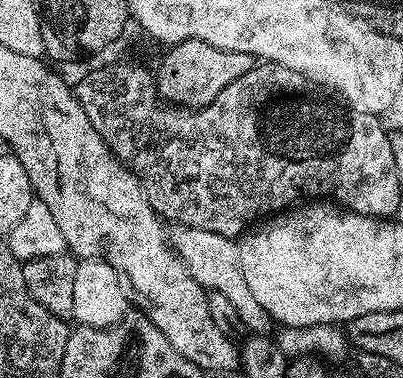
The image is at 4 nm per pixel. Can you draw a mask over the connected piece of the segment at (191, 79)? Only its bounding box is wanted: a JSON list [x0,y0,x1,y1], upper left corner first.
[154,39,256,108]

